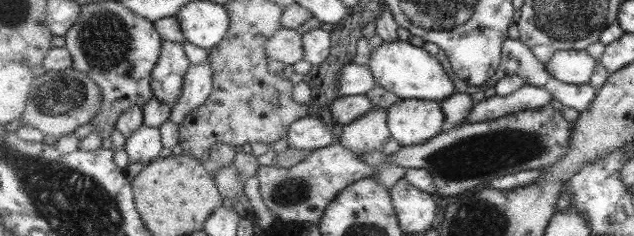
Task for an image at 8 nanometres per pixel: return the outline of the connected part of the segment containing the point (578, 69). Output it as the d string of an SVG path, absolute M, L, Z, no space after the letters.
M561 50L544 65L559 81L571 85L585 85L594 76L598 61L587 50Z

